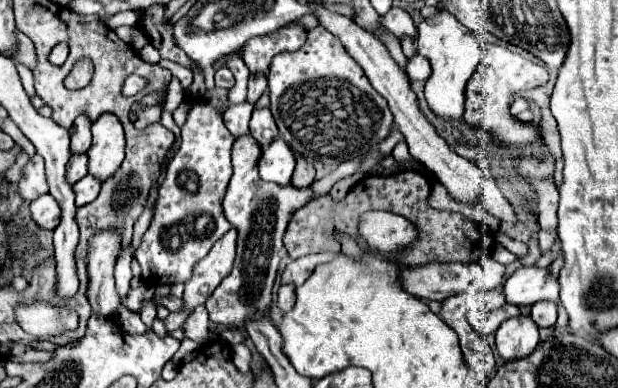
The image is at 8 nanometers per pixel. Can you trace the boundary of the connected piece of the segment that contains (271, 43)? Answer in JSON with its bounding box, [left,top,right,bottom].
[240,23,308,75]

